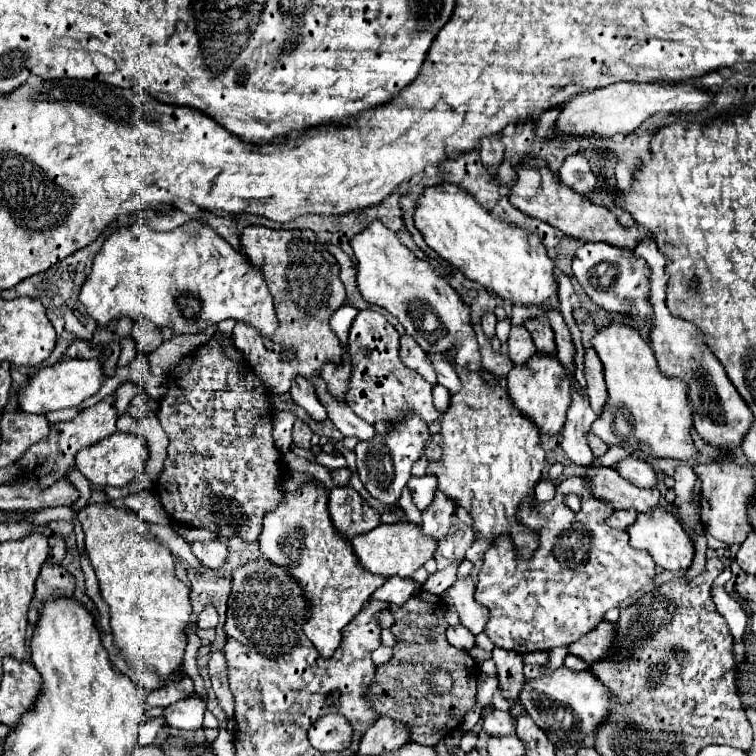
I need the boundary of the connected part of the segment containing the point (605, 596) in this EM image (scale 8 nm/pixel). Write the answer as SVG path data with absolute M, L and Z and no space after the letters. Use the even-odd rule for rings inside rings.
M573 475L573 477L565 477L563 481L557 483L555 487L555 497L551 501L545 501L545 503L537 503L535 507L531 505L521 505L521 513L517 513L517 517L521 517L521 521L525 521L525 525L529 525L531 529L537 529L539 531L539 547L537 551L533 553L533 561L529 561L529 565L517 565L517 561L513 561L513 545L509 545L509 541L501 541L501 545L493 545L487 549L485 553L485 559L483 559L483 567L479 569L477 573L477 589L475 589L475 599L485 605L489 609L489 621L487 621L487 627L485 627L485 635L493 641L495 647L503 647L503 649L509 649L509 651L515 651L519 655L525 655L525 653L533 653L533 651L549 651L553 647L567 647L571 645L573 641L581 639L583 635L587 635L589 631L593 631L605 617L605 613L613 607L619 607L621 601L625 601L627 597L635 595L641 587L653 583L655 579L655 563L653 559L649 557L647 551L639 551L639 549L633 549L629 545L629 535L627 531L617 531L617 529L611 529L605 519L613 513L615 509L611 505L607 505L605 501L597 499L593 493L591 493L591 483L587 477L579 477L579 475ZM567 495L579 495L581 497L581 511L571 511L567 505L565 505L565 499Z

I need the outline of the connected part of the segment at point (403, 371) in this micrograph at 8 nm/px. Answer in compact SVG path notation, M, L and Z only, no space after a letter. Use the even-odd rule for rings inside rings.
M359 311L349 329L349 353L351 353L351 381L349 397L345 403L357 413L357 417L367 423L377 421L403 421L407 415L419 415L425 425L435 421L439 413L433 409L431 391L433 385L427 383L417 371L405 367L399 359L399 333L395 327L377 311Z

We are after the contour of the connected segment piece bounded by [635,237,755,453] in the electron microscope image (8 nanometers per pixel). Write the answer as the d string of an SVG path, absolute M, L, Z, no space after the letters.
M655 239L643 241L635 247L637 257L643 257L653 273L651 283L651 301L653 301L653 329L651 329L651 349L657 357L657 365L663 375L677 377L687 383L689 387L689 407L693 411L693 427L699 433L699 437L717 447L727 449L733 453L737 447L741 447L749 427L755 423L755 417L749 409L749 405L741 399L737 389L733 389L733 383L729 381L725 369L721 363L709 353L709 347L703 345L701 335L693 323L683 321L679 317L673 317L665 305L665 265L667 257L657 249Z

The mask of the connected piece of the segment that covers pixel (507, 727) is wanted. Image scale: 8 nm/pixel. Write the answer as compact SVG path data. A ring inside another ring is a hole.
M493 711L485 717L483 729L489 735L511 735L515 733L515 721L507 711Z

